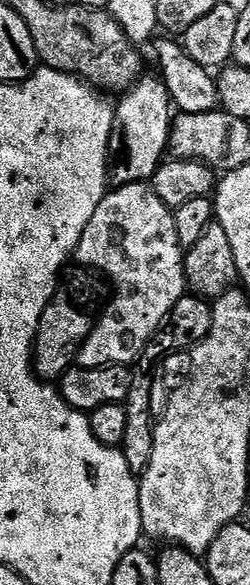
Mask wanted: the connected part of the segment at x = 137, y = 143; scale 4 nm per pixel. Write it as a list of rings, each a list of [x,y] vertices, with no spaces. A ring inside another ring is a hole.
[[[143,74],[142,78],[119,98],[122,100],[117,100],[114,108],[108,168],[108,179],[114,187],[153,180],[156,169],[168,155],[172,126],[170,94],[161,78],[151,75]]]

